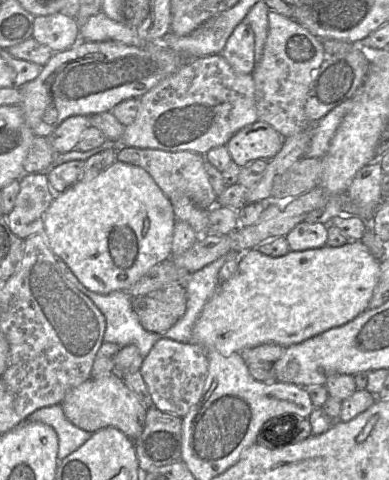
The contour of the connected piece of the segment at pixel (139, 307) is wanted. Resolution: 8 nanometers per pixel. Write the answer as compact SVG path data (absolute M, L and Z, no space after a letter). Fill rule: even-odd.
M173 284L133 297L132 308L145 330L164 333L186 312L186 288L184 284Z

